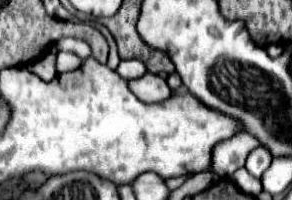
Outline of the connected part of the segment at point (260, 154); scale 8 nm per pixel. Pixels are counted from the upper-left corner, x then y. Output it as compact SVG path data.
M259 146L259 148L255 148L255 150L249 152L245 168L249 170L249 174L253 174L255 178L259 178L271 166L271 160L273 160L273 156L269 154L269 150L265 150L265 148Z

